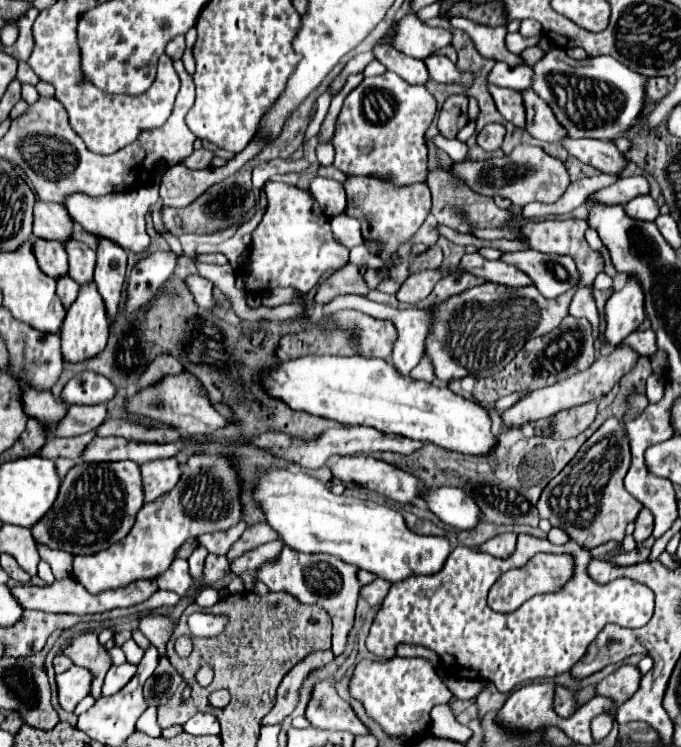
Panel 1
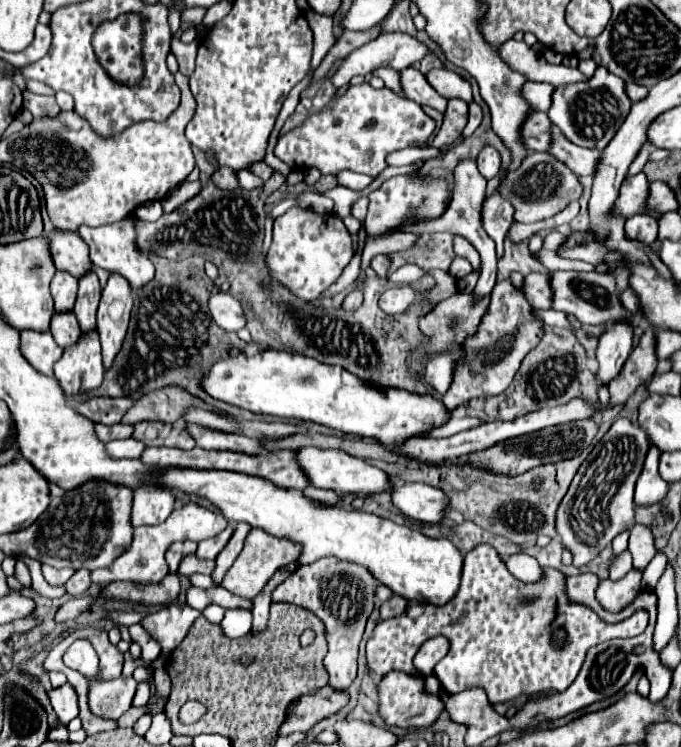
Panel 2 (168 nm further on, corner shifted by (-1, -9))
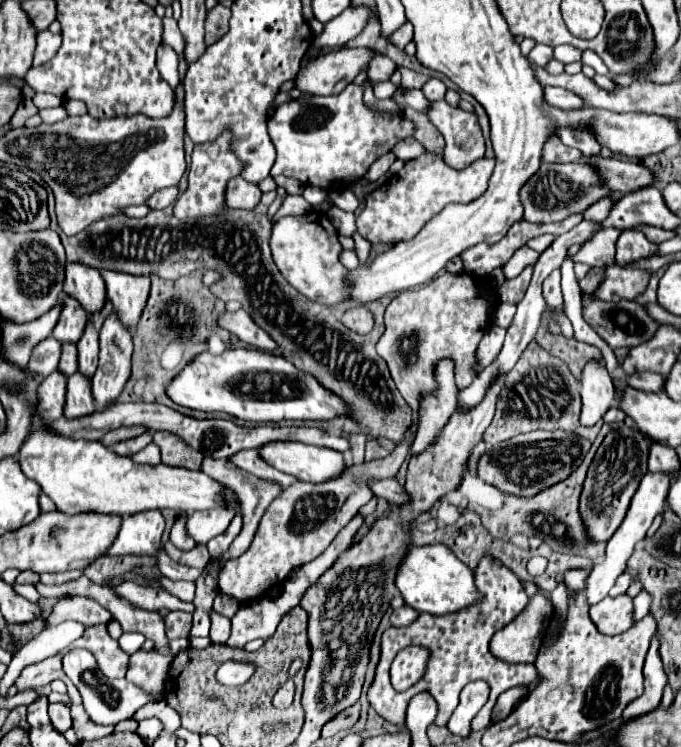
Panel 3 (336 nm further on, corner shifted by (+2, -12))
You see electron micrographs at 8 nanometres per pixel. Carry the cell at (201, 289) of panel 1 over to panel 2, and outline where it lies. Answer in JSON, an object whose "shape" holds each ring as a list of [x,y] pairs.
{"shape":[[[213,293],[211,301],[209,301],[209,309],[211,309],[211,317],[215,319],[215,323],[225,329],[225,331],[239,331],[245,327],[245,313],[241,303],[231,297],[229,293]]]}

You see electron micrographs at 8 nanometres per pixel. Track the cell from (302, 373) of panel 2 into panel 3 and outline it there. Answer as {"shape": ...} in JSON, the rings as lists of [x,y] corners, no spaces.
{"shape":[[[230,348],[220,356],[202,352],[170,384],[168,396],[180,404],[204,412],[226,412],[248,422],[282,420],[332,420],[350,416],[350,404],[342,402],[314,376],[294,368],[286,358],[256,348]]]}

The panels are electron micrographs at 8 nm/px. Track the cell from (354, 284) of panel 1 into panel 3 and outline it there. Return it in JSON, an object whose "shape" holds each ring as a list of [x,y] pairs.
{"shape":[[[354,306],[354,308],[344,312],[342,324],[348,326],[350,330],[358,332],[358,334],[368,334],[374,328],[374,316],[372,316],[372,312],[368,308]]]}

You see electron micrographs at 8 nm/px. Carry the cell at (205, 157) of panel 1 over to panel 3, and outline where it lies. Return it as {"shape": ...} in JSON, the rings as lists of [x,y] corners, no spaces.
{"shape":[[[240,176],[230,180],[230,184],[226,184],[226,206],[230,208],[250,210],[260,202],[260,196],[262,192],[258,190],[258,186],[246,182]]]}

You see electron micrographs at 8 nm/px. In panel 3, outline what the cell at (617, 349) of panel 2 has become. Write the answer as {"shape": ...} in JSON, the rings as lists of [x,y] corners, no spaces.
{"shape":[[[592,358],[580,378],[582,384],[582,426],[596,424],[614,402],[614,384],[602,360]]]}

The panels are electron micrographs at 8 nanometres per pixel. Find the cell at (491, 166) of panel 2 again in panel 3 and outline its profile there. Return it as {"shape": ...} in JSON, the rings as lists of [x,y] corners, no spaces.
{"shape":[[[426,152],[424,156],[410,160],[398,174],[392,176],[390,182],[376,188],[366,198],[366,208],[356,218],[356,226],[360,236],[368,242],[402,242],[410,240],[430,216],[438,214],[446,204],[454,202],[472,202],[482,196],[488,188],[488,180],[494,170],[494,158],[482,158],[472,162],[464,170],[450,168],[442,158]]]}

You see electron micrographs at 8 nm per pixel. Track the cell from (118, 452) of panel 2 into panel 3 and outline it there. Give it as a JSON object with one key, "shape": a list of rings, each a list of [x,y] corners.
{"shape":[[[148,444],[146,448],[142,448],[142,452],[136,452],[130,458],[138,464],[158,464],[160,462],[160,450],[156,444]]]}

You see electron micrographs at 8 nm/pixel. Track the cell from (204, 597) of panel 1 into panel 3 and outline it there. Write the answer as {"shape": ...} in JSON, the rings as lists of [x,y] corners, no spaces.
{"shape":[[[218,594],[216,600],[214,600],[214,612],[222,614],[222,616],[226,616],[226,618],[232,618],[232,616],[236,614],[238,606],[240,606],[238,600],[234,600],[234,598],[230,598],[230,596],[224,596],[224,594]]]}

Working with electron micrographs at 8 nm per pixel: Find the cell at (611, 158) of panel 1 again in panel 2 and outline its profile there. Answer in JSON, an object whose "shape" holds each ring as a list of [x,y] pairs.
{"shape":[[[643,173],[629,177],[621,185],[621,193],[613,205],[613,215],[629,219],[633,215],[651,215],[655,219],[661,219],[661,213],[653,211],[647,207],[647,197],[649,197],[649,181]]]}

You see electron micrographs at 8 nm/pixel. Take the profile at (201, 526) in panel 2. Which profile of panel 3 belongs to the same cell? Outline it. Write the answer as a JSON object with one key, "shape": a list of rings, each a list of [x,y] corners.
{"shape":[[[208,510],[194,512],[186,518],[186,532],[196,540],[196,544],[208,544],[214,536],[224,532],[234,518],[234,510]]]}

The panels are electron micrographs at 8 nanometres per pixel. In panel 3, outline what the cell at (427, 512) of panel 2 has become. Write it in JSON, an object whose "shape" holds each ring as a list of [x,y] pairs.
{"shape":[[[388,478],[388,480],[374,482],[374,484],[370,484],[370,488],[372,488],[374,496],[388,500],[388,502],[394,504],[396,508],[400,508],[402,504],[406,504],[406,500],[410,500],[410,494],[406,492],[406,488],[402,488],[402,486],[398,484],[396,478]]]}

